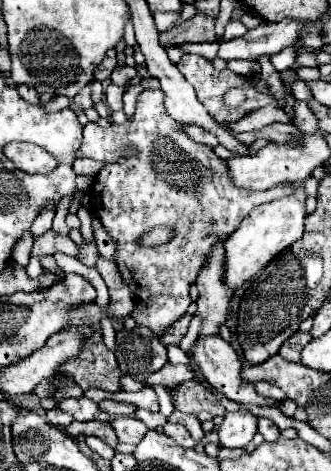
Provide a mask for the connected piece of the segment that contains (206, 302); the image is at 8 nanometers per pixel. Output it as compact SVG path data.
M223 244L215 246L211 258L207 258L207 266L197 276L195 282L199 290L197 314L203 318L201 334L217 334L219 326L227 318L229 300L233 290L225 284L225 250Z

